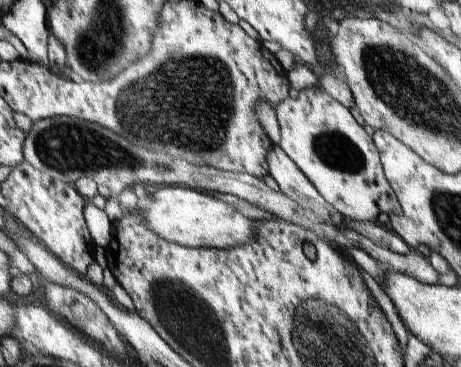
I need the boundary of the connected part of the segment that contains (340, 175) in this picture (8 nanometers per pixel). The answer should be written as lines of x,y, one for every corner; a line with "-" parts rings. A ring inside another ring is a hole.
317,87
301,89
299,95
287,97
275,107
277,123
279,123
279,147
281,151
299,167
299,171
307,177
307,181
317,189
317,193
335,207
343,219
361,221
361,223
375,223
379,213
399,213
401,205
389,187
379,153
375,149
373,137
363,131
363,123
355,115
353,109
345,109
339,101
335,101
327,91
317,91

